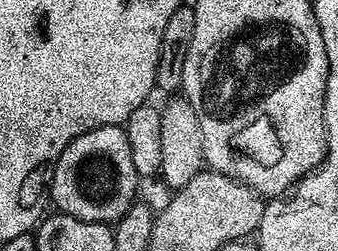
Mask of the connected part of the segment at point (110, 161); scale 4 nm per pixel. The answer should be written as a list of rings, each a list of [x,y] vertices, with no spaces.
[[[103,126],[94,128],[78,136],[66,149],[56,157],[50,170],[50,202],[61,214],[69,214],[78,220],[91,222],[115,222],[125,214],[137,201],[136,182],[138,175],[134,172],[134,159],[130,157],[130,140],[126,140],[123,126]]]

